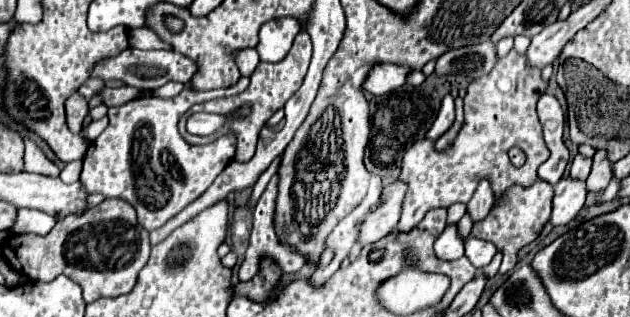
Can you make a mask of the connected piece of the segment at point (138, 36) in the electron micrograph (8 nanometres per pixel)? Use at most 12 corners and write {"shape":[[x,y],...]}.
{"shape":[[131,30],[129,44],[139,50],[173,50],[153,30]]}

